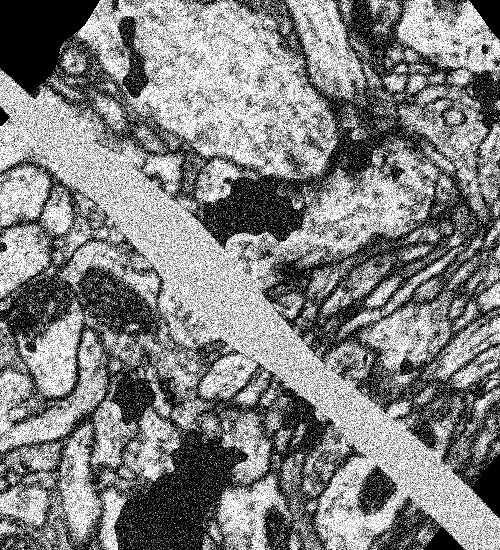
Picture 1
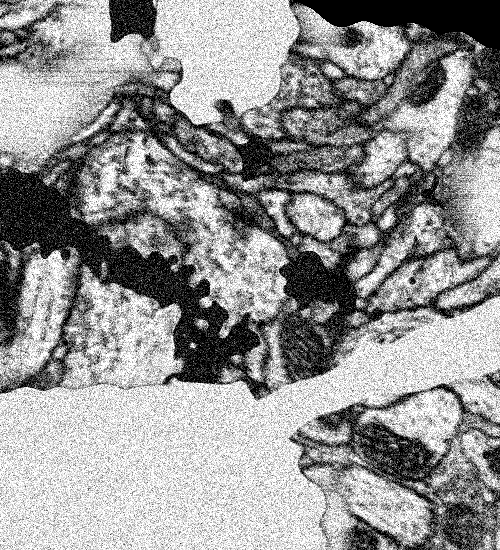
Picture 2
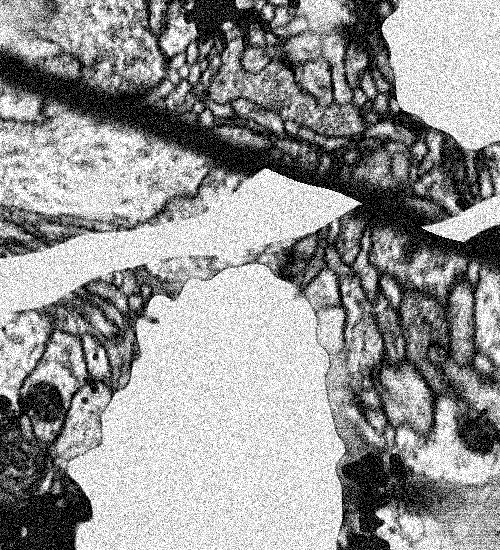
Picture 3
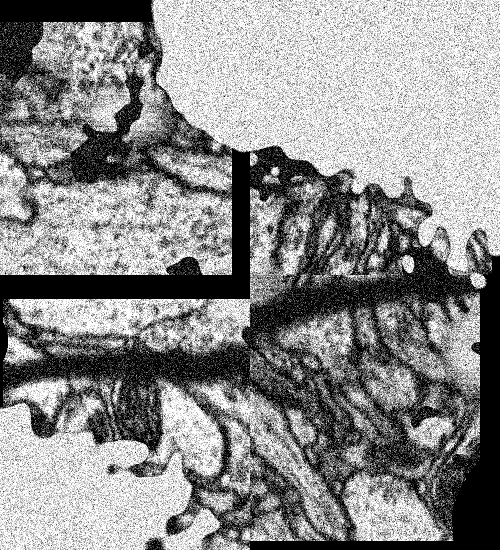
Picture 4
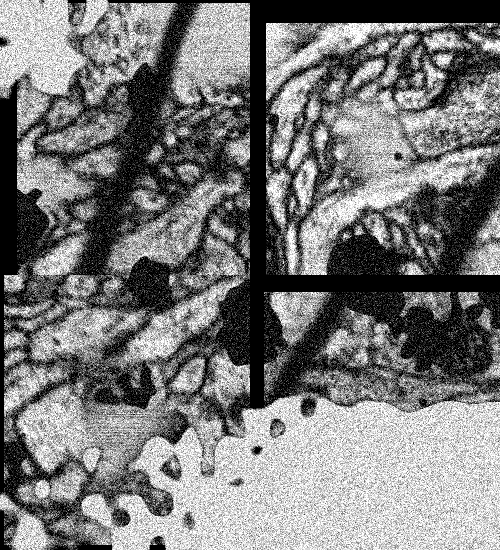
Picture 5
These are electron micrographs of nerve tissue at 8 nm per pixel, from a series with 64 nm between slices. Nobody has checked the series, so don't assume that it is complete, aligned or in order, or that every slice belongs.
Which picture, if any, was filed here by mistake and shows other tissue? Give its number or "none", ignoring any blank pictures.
none

